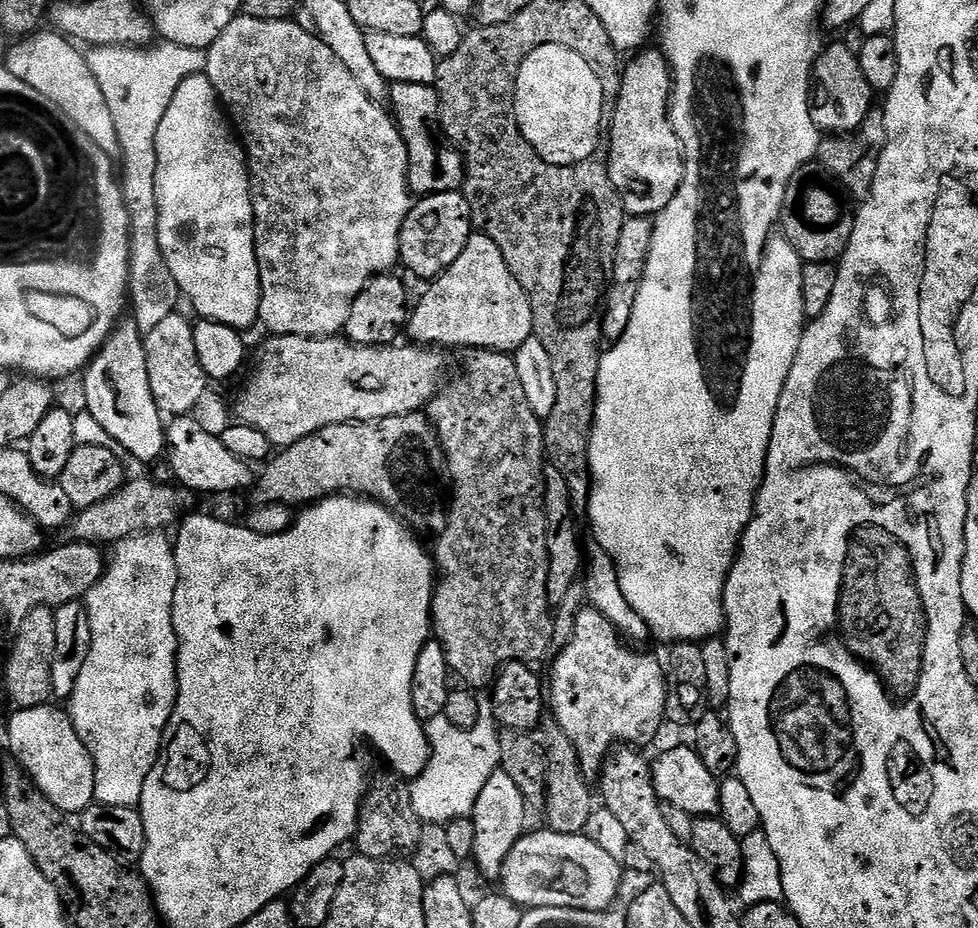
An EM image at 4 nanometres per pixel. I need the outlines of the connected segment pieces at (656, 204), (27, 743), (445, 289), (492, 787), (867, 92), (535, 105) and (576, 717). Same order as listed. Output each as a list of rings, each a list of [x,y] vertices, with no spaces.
[[[641,51],[633,55],[632,60],[623,65],[622,75],[618,81],[620,97],[616,100],[616,109],[611,109],[612,137],[608,140],[608,173],[610,182],[618,190],[624,211],[628,216],[655,217],[678,194],[678,186],[684,181],[684,147],[680,144],[678,134],[672,128],[670,101],[672,99],[672,69],[668,67],[668,58],[663,51]]]
[[[52,705],[14,711],[8,722],[9,753],[17,763],[23,765],[32,777],[33,784],[58,806],[60,812],[74,816],[95,801],[96,767],[73,726],[71,715],[65,709],[62,711]]]
[[[473,231],[466,242],[466,250],[458,254],[458,262],[450,266],[444,273],[427,285],[424,297],[415,301],[406,325],[406,332],[413,336],[420,346],[444,346],[453,344],[463,350],[491,348],[494,352],[515,353],[526,339],[534,336],[532,331],[532,303],[528,292],[518,282],[514,274],[510,274],[510,266],[506,266],[506,258],[502,258],[502,250],[485,232]]]
[[[503,770],[494,772],[482,792],[478,795],[477,804],[474,806],[470,819],[474,822],[474,850],[472,860],[476,868],[488,880],[499,881],[503,874],[503,864],[511,852],[511,848],[519,842],[526,832],[524,823],[528,820],[529,805],[522,798],[522,790],[510,774]]]
[[[829,43],[816,59],[814,69],[815,92],[811,97],[810,118],[822,134],[851,134],[857,132],[862,122],[873,111],[874,89],[862,74],[860,57],[844,44]]]
[[[546,43],[542,46],[538,47],[536,50],[532,51],[531,54],[529,54],[524,60],[522,66],[519,68],[519,74],[517,78],[517,84],[515,88],[515,98],[513,100],[513,115],[516,117],[516,124],[519,126],[519,130],[522,133],[523,137],[530,142],[532,146],[534,146],[537,153],[539,153],[540,156],[542,156],[543,160],[546,162],[550,162],[551,165],[574,165],[578,162],[586,161],[589,159],[589,157],[595,155],[597,153],[598,146],[598,138],[600,136],[600,130],[602,128],[602,116],[606,114],[606,108],[604,112],[604,87],[605,83],[603,82],[603,79],[601,78],[601,75],[597,72],[597,69],[593,66],[592,62],[585,59],[584,56],[578,54],[574,49],[567,47],[564,44],[558,44],[558,43]]]
[[[585,606],[581,608],[580,613],[576,615],[574,622],[574,630],[572,637],[567,644],[559,649],[560,653],[556,656],[556,661],[552,664],[552,673],[549,674],[548,680],[546,676],[546,700],[550,705],[550,715],[556,719],[558,726],[562,726],[562,730],[566,734],[566,738],[570,738],[570,742],[574,744],[580,759],[580,765],[584,771],[585,776],[589,778],[599,777],[601,768],[604,765],[605,757],[612,750],[613,746],[640,746],[643,740],[648,740],[660,728],[660,723],[665,723],[666,717],[664,714],[664,707],[668,701],[668,682],[666,679],[666,668],[663,663],[660,664],[648,652],[639,652],[639,647],[633,646],[631,643],[625,641],[624,637],[616,631],[612,623],[603,616],[597,608]]]

